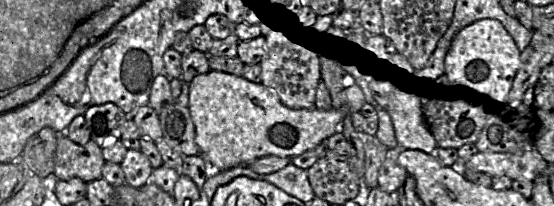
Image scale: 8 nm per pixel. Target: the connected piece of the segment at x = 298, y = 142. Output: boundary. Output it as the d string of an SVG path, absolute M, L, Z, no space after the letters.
M209 71L195 77L189 86L189 111L195 125L195 141L200 155L211 170L225 171L237 166L246 166L256 159L266 156L292 158L317 147L336 132L342 132L346 115L360 112L368 104L358 84L346 88L345 108L331 110L291 109L286 107L277 94L261 84L252 83L243 77Z

